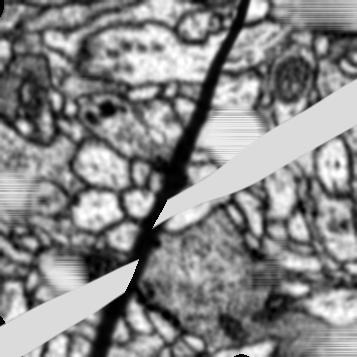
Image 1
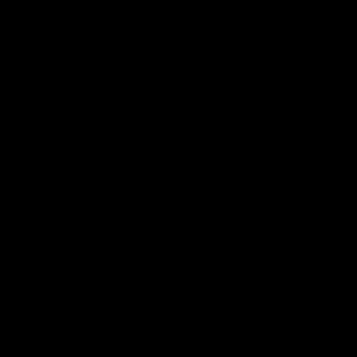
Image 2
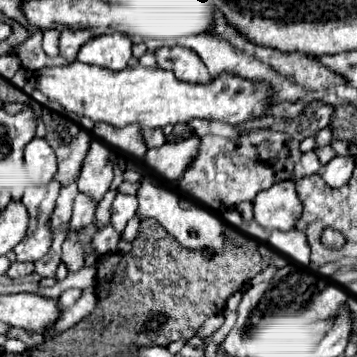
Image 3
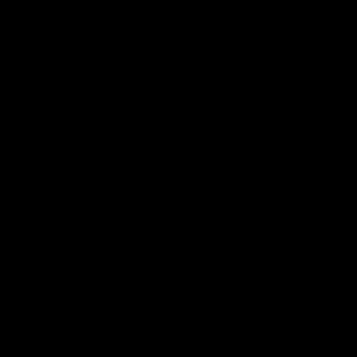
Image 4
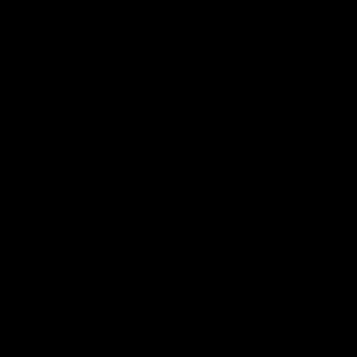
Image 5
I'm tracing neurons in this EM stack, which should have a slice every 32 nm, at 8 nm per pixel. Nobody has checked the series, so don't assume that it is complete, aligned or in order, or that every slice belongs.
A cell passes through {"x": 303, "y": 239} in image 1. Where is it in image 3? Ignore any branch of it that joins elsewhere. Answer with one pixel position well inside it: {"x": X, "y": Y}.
{"x": 83, "y": 209}

